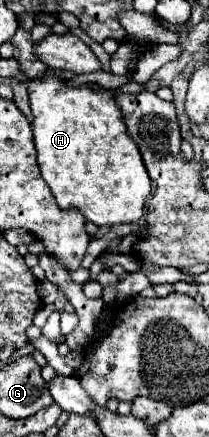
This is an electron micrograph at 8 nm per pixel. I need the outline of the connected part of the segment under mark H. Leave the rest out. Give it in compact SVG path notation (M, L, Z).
M43 74L35 80L31 80L29 84L29 104L31 104L31 110L33 110L33 138L35 138L35 148L37 148L37 162L39 162L39 168L41 168L41 174L43 174L43 180L47 182L47 186L51 188L57 204L63 208L63 210L71 210L75 208L77 212L81 212L85 216L85 220L93 222L95 226L99 228L111 228L115 224L133 224L133 222L139 222L139 218L143 216L143 208L145 208L145 200L151 192L151 178L147 174L147 168L143 164L143 158L141 158L141 152L137 148L137 144L127 136L127 130L125 130L125 124L123 124L123 118L121 118L121 112L119 108L115 106L115 100L109 92L93 92L89 88L65 88L59 84L59 76L55 74Z

